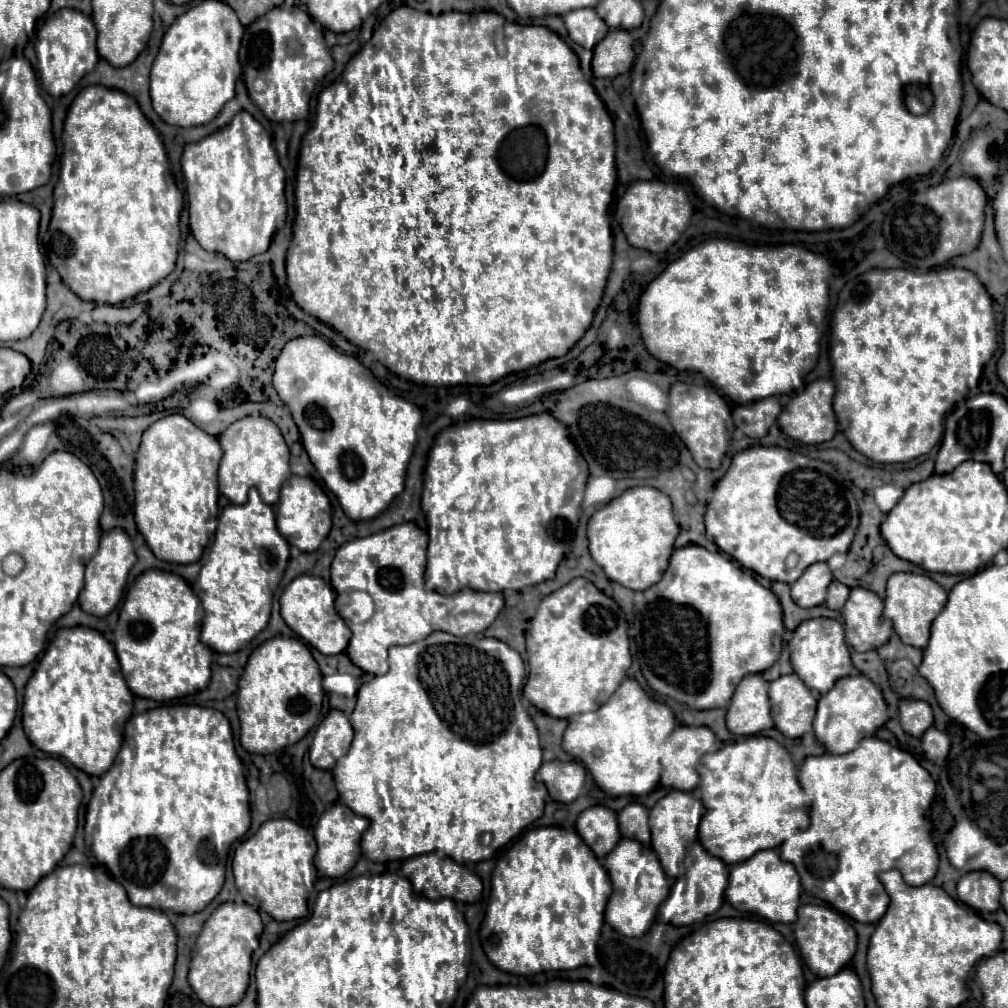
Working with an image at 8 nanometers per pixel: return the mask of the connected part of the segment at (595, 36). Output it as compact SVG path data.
M589 7L567 13L563 21L569 31L569 37L585 49L593 49L609 31L609 27L603 23L603 19L599 19L595 9Z

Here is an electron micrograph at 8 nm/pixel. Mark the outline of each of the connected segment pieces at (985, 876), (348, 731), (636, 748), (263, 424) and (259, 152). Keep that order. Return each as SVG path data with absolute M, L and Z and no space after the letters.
M971 871L961 875L957 883L957 897L975 911L991 913L999 909L1001 883L985 871Z
M331 711L317 727L309 759L317 769L333 769L337 759L343 757L353 741L353 729L343 711Z
M625 679L605 705L569 721L563 735L563 751L585 765L595 784L605 793L615 797L649 795L659 785L661 745L675 725L677 721L667 705L653 701L635 679Z
M249 415L227 427L225 433L219 435L219 443L223 447L223 459L219 467L219 489L231 503L245 503L249 489L255 487L267 505L279 501L279 491L285 479L291 475L289 469L289 447L279 431L279 427L263 417Z
M241 111L223 129L211 133L209 137L197 143L189 143L183 151L181 165L189 195L189 227L201 247L205 251L223 253L231 261L247 261L249 257L267 251L273 233L285 223L287 203L285 173L279 165L273 141L263 129L263 125L255 121L247 111Z

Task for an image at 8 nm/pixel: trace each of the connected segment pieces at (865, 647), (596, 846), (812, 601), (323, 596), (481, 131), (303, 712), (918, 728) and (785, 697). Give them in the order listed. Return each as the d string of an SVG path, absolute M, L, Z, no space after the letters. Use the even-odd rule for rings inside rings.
M855 587L843 607L845 643L855 651L871 651L885 645L893 623L883 615L883 601L871 589Z
M591 807L583 811L575 823L575 829L599 859L603 859L621 839L617 817L605 807Z
M813 563L807 571L791 585L791 597L799 607L815 607L825 603L827 587L833 581L827 563Z
M299 575L285 587L279 603L281 603L281 617L299 637L305 639L305 643L309 643L323 655L337 655L345 651L351 639L351 629L333 607L335 591L327 581L313 575Z
M399 7L393 13L389 13L387 19L381 21L381 25L375 29L371 41L363 45L359 53L351 57L351 61L345 65L343 79L339 83L333 83L319 95L317 103L317 119L315 127L303 137L301 141L301 155L299 155L299 171L297 171L297 185L295 185L295 203L297 203L297 217L293 227L293 239L287 249L287 287L291 295L299 295L299 307L317 317L321 323L333 327L337 333L341 333L347 341L357 345L363 351L375 351L373 355L395 375L427 385L427 387L455 387L455 385L491 385L499 381L501 377L517 371L525 371L529 367L535 367L547 359L563 357L589 329L593 315L599 307L599 301L603 297L603 289L607 283L607 275L611 271L611 253L613 253L613 237L611 237L611 219L609 219L609 203L613 199L613 189L617 181L617 169L615 169L615 137L613 137L613 121L595 93L593 85L585 79L579 57L569 49L569 45L551 29L539 27L539 25L519 25L519 23L507 23L501 15L493 11L475 11L475 13L421 13L411 7ZM503 29L505 33L505 55L499 55L495 47L495 31Z
M273 637L259 645L239 679L237 713L241 721L241 745L249 753L271 755L303 739L317 723L323 703L321 671L301 639Z
M903 699L899 703L899 721L907 735L921 737L933 725L933 711L925 701Z
M795 673L769 683L769 701L775 727L785 737L797 739L813 731L817 701Z

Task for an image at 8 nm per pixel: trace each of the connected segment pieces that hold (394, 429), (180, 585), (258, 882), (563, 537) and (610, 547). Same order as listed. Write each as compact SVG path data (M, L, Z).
M317 335L297 337L285 345L275 363L273 387L279 399L289 407L311 463L327 489L337 495L345 515L353 521L367 521L381 515L405 487L407 465L421 425L421 409L403 397L390 394L388 388L355 357L339 353Z
M149 569L135 579L131 589L127 591L123 609L119 613L119 621L115 627L115 641L113 641L117 659L121 663L121 673L135 695L153 701L171 701L177 697L197 693L209 685L213 651L207 645L203 645L199 639L203 625L203 615L199 615L199 611L201 611L199 599L185 583L185 579L181 579L179 575Z
M269 819L265 821L255 835L245 839L233 853L233 875L235 885L245 899L247 905L269 913L275 921L291 921L291 919L307 918L309 909L307 900L314 889L316 871L313 864L317 845L311 831L297 825L291 819Z
M541 413L541 415L531 415L523 419L513 419L513 421L485 421L485 419L471 419L463 425L451 425L443 429L437 439L433 449L429 451L429 461L425 467L425 487L423 487L423 497L421 497L421 507L427 515L427 533L429 549L427 549L427 571L425 571L425 587L437 593L455 593L463 587L471 587L475 591L521 591L523 587L537 585L541 581L553 579L556 574L557 565L563 559L567 547L573 541L575 527L579 521L579 511L581 511L581 501L583 501L583 489L587 483L589 471L587 463L577 451L577 447L571 443L567 435L567 427L559 423L553 415Z
M641 485L623 491L611 503L595 511L587 525L589 551L605 575L633 591L645 591L655 585L667 569L679 525L673 517L671 499L655 487Z

